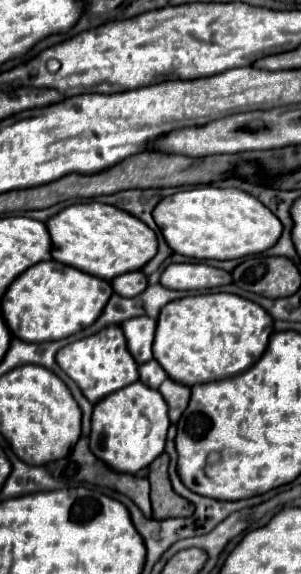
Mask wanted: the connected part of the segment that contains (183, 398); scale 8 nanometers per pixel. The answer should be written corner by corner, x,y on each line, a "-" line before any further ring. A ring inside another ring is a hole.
170,378
158,388
160,394
164,396
166,404
168,404
168,412
170,412
170,422
178,422
182,412
186,410
188,406
188,400
190,400
190,388
184,386
184,384
178,384
178,382
172,382

